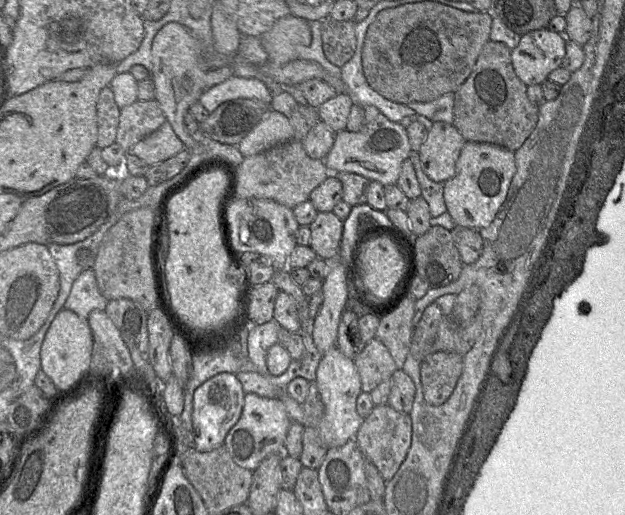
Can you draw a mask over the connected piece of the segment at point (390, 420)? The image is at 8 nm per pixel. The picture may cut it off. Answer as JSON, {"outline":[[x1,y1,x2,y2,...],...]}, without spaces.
{"outline":[[389,404,374,406,364,419,355,440,364,457,378,469,385,481,394,477,409,450,412,439,412,424,409,413,395,410]]}

